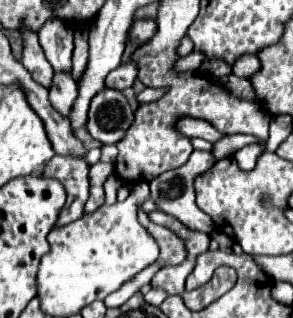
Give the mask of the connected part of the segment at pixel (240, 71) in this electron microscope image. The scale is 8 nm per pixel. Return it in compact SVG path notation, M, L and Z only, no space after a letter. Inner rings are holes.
M249 54L249 56L241 56L235 64L233 64L233 74L239 78L249 78L253 76L253 72L259 70L259 60L257 56Z

